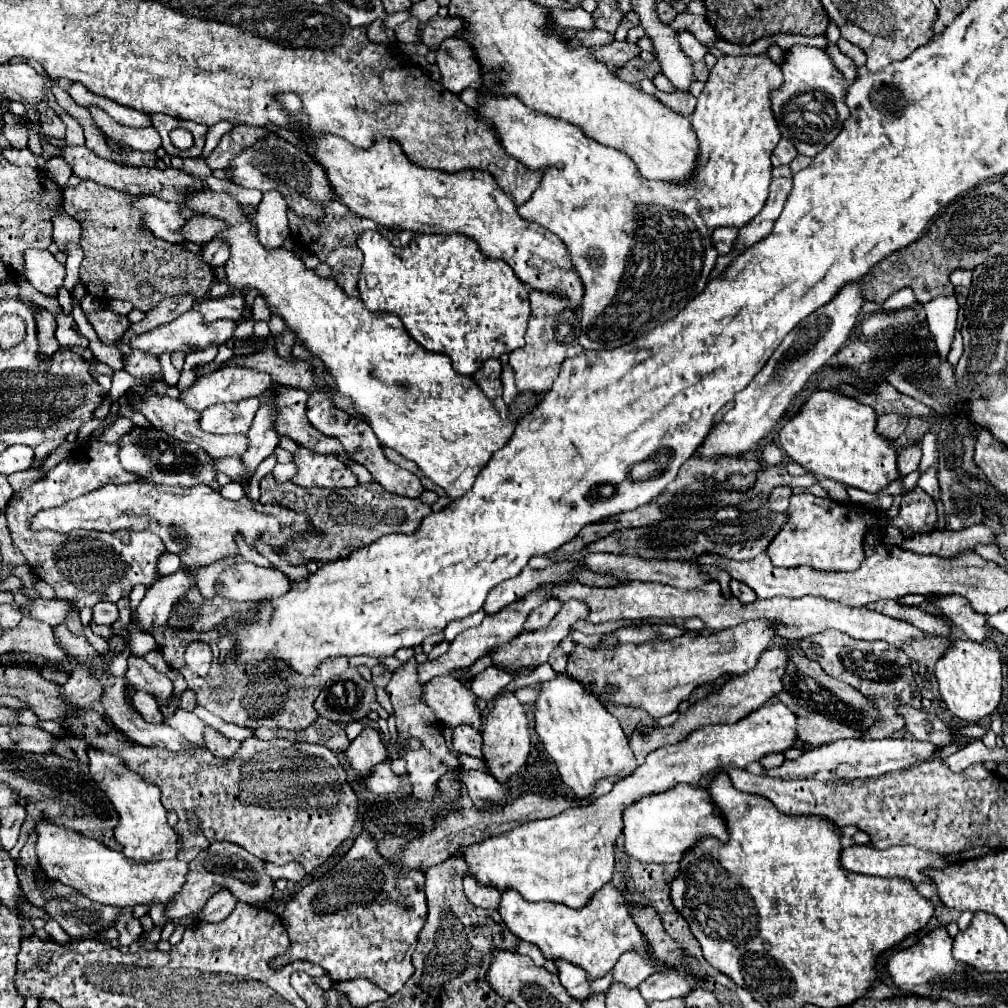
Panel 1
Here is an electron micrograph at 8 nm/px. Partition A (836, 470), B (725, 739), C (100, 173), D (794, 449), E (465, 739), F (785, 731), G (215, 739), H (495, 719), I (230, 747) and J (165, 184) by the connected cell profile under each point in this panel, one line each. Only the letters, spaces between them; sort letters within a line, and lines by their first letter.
A D
B F
C J
E
G I
H

